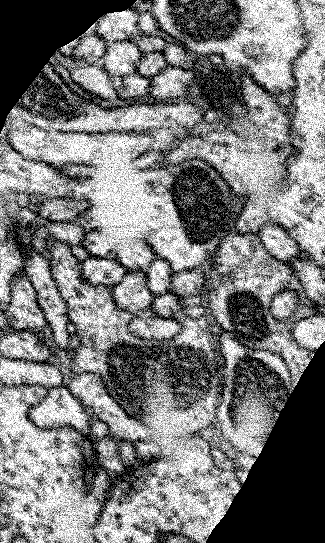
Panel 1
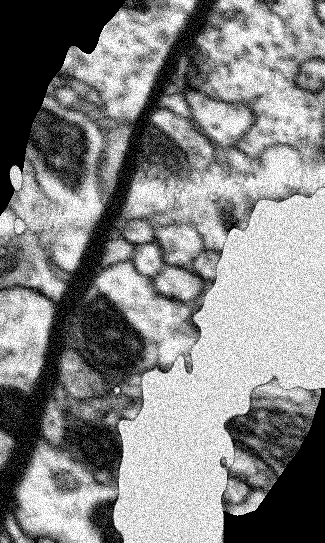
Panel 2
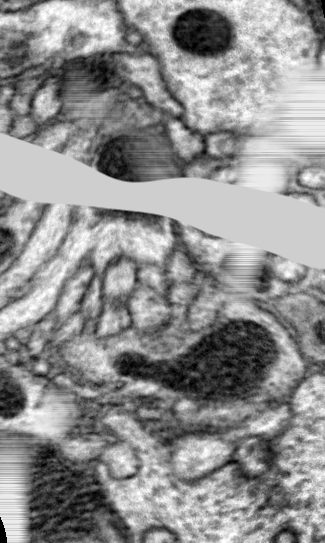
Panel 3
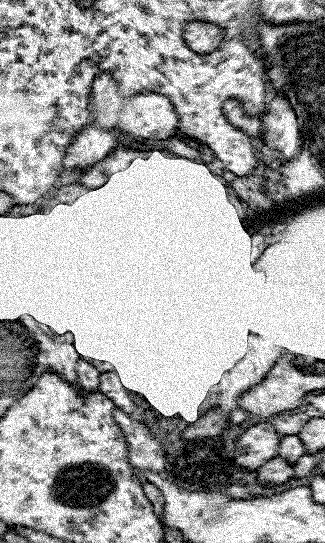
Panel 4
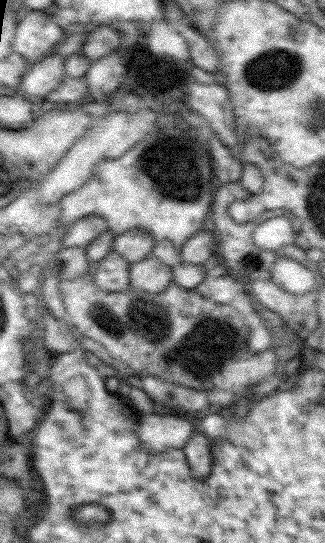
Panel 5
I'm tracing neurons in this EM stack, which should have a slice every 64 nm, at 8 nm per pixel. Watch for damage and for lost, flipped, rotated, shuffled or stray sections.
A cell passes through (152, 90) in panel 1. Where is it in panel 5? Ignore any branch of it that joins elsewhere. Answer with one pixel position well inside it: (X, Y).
(108, 73)

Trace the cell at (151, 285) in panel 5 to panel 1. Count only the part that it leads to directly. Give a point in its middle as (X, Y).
(131, 293)

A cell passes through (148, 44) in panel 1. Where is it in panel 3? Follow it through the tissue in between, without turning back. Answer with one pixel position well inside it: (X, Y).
(1, 94)

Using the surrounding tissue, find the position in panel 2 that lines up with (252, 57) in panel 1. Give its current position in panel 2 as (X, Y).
(65, 477)

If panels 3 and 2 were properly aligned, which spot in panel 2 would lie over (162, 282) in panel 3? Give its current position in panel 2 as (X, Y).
(138, 254)

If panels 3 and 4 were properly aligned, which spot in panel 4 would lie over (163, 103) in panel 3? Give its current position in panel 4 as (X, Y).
(131, 422)

